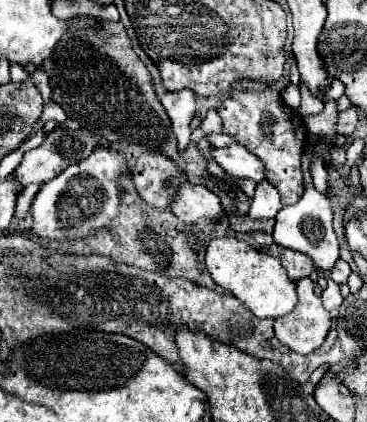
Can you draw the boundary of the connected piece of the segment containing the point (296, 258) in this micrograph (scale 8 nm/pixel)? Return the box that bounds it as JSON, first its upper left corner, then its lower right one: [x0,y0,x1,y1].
[258,243,316,281]

